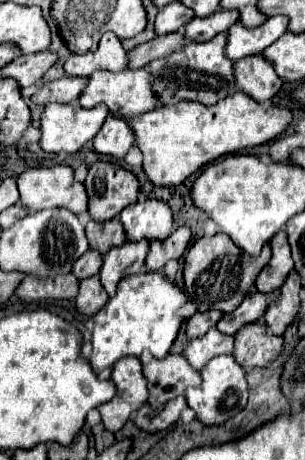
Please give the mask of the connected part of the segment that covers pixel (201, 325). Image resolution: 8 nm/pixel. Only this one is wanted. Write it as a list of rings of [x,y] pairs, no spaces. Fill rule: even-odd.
[[[205,311],[205,313],[195,313],[193,317],[187,319],[187,337],[189,339],[197,339],[201,335],[205,335],[211,327],[217,325],[217,321],[223,317],[223,311]]]

